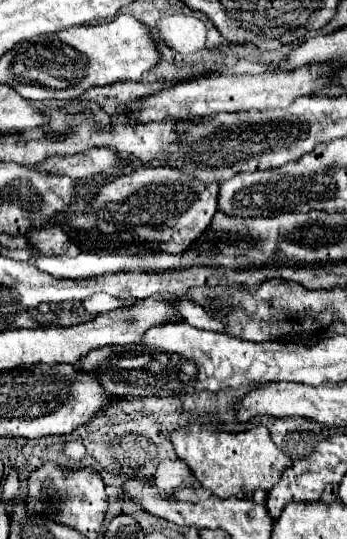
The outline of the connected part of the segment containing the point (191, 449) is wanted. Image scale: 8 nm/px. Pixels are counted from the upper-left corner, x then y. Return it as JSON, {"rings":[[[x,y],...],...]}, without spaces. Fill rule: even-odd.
{"rings":[[[193,416],[189,424],[179,426],[177,432],[171,432],[171,444],[177,456],[189,464],[201,486],[219,498],[231,498],[239,490],[245,490],[247,494],[251,494],[255,488],[269,490],[273,484],[277,484],[283,468],[291,462],[273,444],[269,430],[261,424],[247,432],[225,432],[213,420],[207,424],[201,424],[199,420],[199,416]]]}

